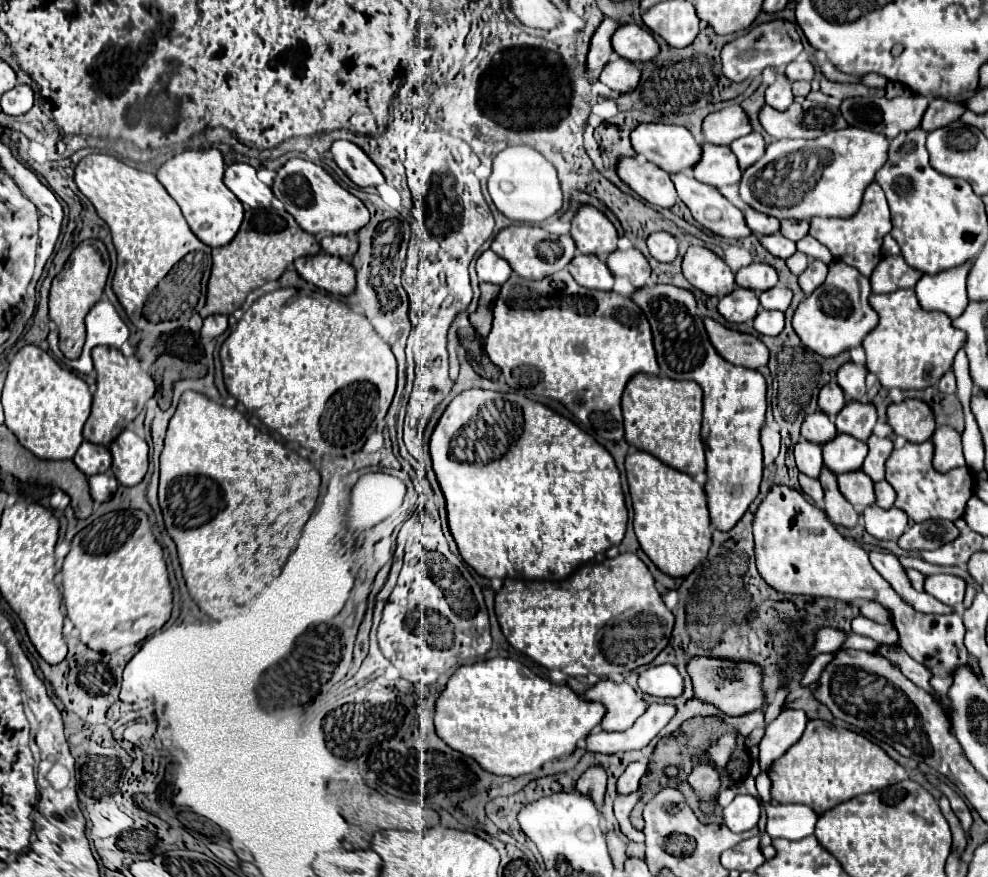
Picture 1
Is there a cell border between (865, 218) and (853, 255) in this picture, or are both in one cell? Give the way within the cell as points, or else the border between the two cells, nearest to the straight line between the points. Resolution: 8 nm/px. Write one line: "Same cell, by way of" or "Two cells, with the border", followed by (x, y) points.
Same cell, by way of (861, 245)

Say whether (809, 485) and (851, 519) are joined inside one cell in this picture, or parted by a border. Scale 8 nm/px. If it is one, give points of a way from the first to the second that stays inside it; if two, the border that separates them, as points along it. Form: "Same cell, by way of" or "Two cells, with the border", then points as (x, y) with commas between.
Two cells, with the border (818, 478), (824, 490), (823, 506)

